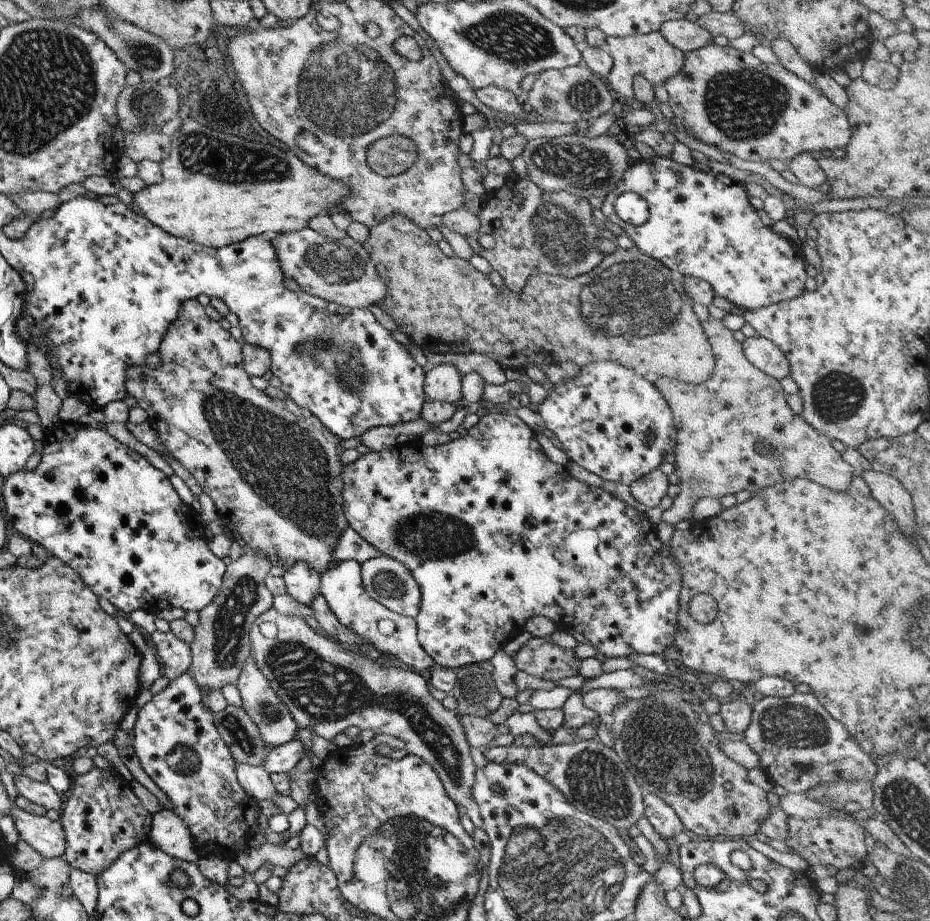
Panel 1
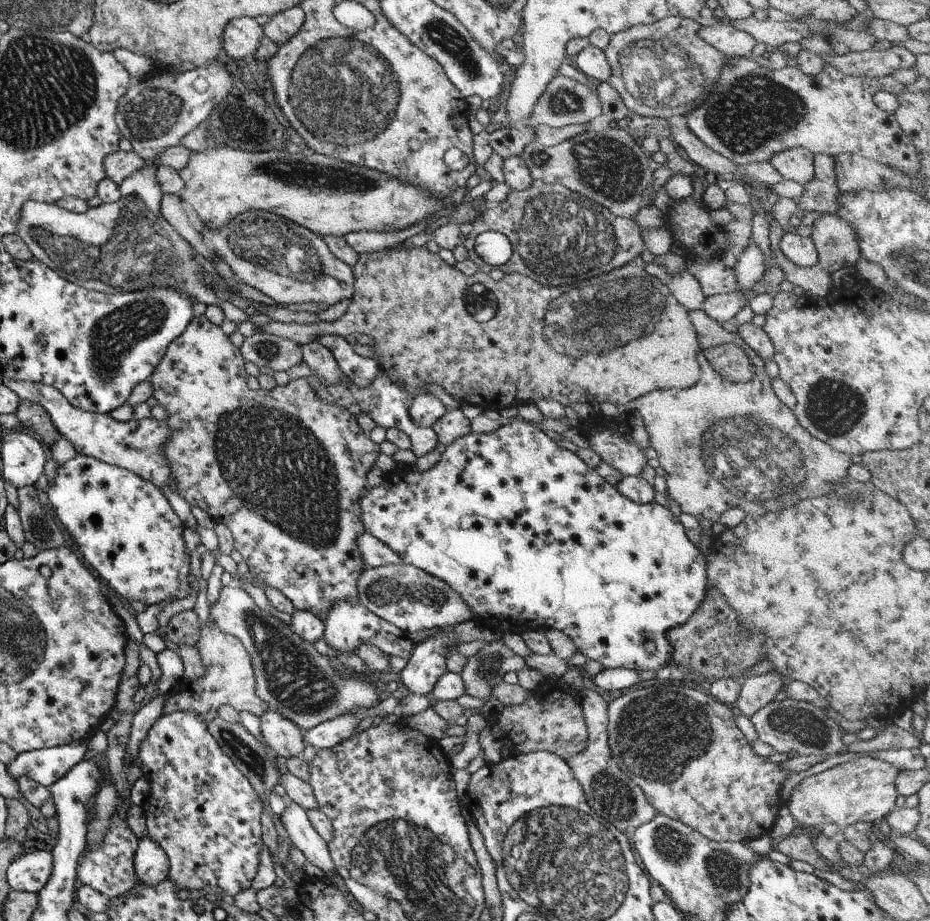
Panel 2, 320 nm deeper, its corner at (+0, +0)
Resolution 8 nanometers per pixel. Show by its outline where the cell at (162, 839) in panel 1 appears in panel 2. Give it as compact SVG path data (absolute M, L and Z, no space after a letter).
M143 837L137 843L133 855L133 868L141 886L156 887L167 879L168 860L164 850L161 850L149 837Z

